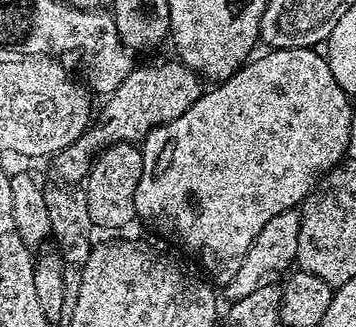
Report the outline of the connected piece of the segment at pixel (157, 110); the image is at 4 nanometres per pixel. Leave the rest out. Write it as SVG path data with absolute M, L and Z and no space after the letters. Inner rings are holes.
M180 61L161 63L158 67L134 66L124 81L104 100L101 116L94 118L74 143L52 156L56 177L65 185L81 185L89 177L95 156L116 143L140 144L156 127L183 117L203 93L203 80L196 71Z

